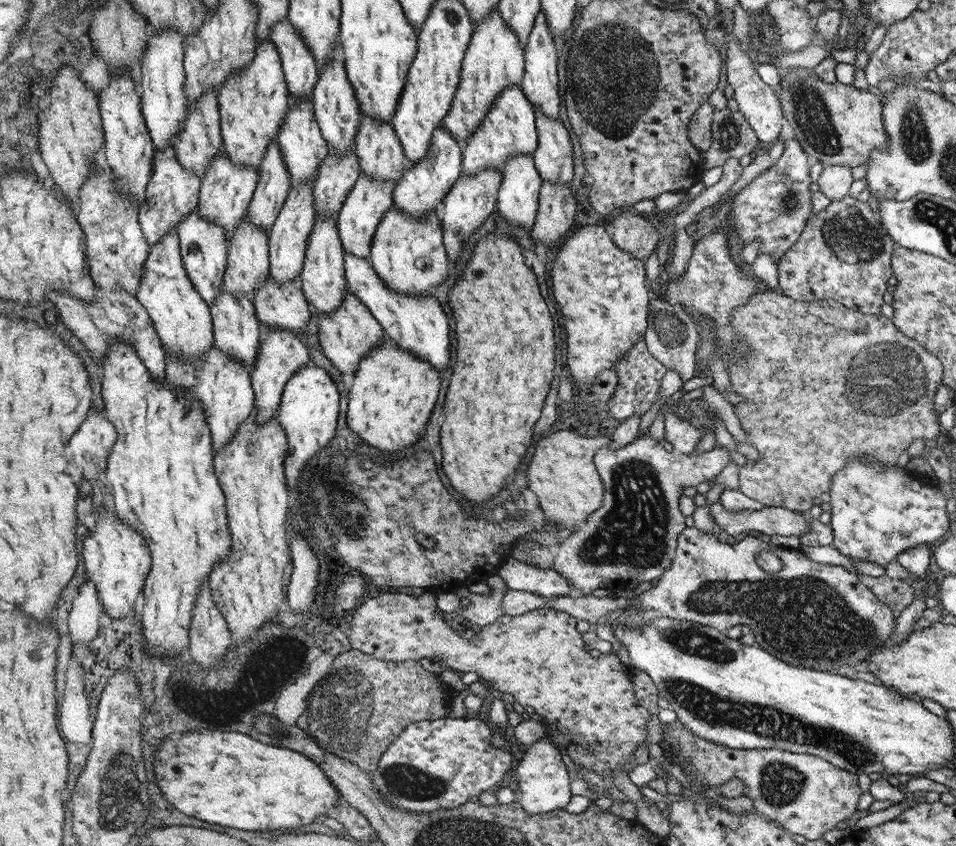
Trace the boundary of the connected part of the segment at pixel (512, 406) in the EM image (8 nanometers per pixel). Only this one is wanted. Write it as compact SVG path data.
M491 234L477 242L471 250L467 268L451 288L449 308L455 320L455 364L445 392L445 420L439 432L443 450L441 470L459 496L467 500L471 508L479 508L509 484L507 480L513 478L533 442L533 424L539 420L543 400L551 388L557 346L553 346L553 322L547 304L537 290L535 276L527 266L523 266L519 246L507 236Z

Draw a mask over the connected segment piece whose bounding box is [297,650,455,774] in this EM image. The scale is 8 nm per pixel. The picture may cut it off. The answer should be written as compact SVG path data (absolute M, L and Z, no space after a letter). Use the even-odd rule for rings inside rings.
M349 650L335 656L329 672L309 696L309 710L297 718L297 728L327 752L371 774L391 742L407 726L445 718L453 690L441 678L421 668L419 662L383 662Z

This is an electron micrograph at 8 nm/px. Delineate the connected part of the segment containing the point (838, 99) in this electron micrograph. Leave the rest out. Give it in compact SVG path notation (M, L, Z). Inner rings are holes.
M807 68L781 70L781 88L777 90L783 100L783 118L793 128L799 146L823 166L857 168L871 160L871 152L887 148L887 132L883 126L883 102L873 94L853 88L853 84L829 84L817 78Z

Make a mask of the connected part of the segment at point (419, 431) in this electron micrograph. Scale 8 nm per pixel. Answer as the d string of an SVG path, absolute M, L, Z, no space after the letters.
M385 336L385 340L359 362L359 370L353 374L353 386L347 394L347 426L363 444L375 448L379 456L393 458L393 454L421 442L425 424L437 402L437 388L439 374L435 368Z

